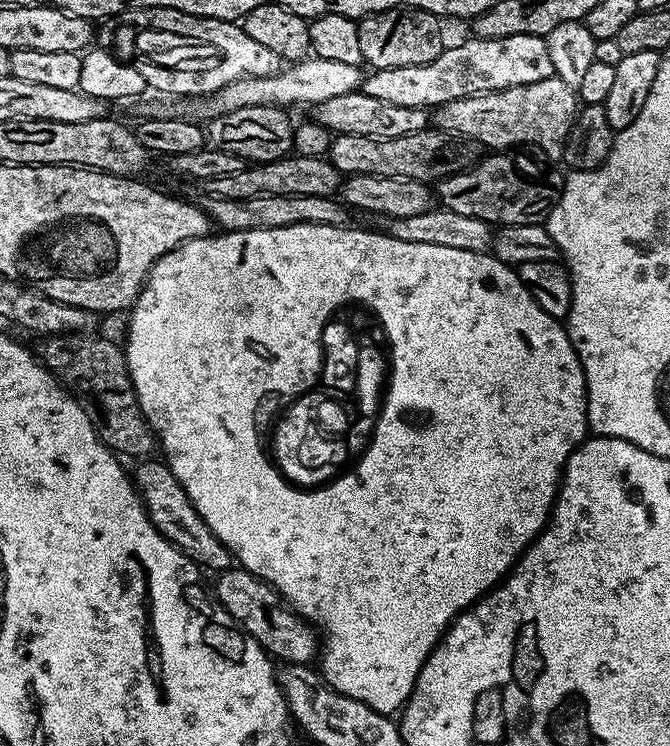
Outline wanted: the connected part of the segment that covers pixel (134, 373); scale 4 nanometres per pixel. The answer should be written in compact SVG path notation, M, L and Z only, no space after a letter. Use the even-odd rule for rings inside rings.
M295 224L266 230L221 231L216 234L220 236L209 234L179 244L174 250L158 258L158 262L149 270L148 279L144 281L144 287L141 288L135 304L130 309L132 317L128 320L128 341L123 341L122 347L128 363L128 373L138 398L138 406L152 427L159 447L160 444L164 447L163 459L174 474L174 478L182 482L182 490L186 490L194 510L198 510L206 526L210 526L210 530L218 534L218 538L227 546L239 567L245 568L260 580L265 580L287 601L292 611L319 629L322 633L322 651L318 656L318 672L325 684L342 695L365 703L378 714L391 717L399 713L412 697L422 666L440 643L449 624L461 612L472 607L481 596L491 592L512 571L522 549L548 523L570 454L576 445L584 443L589 435L588 383L578 354L568 337L567 327L557 317L546 314L542 306L538 306L530 290L522 286L520 273L513 265L504 264L498 257L488 252L454 250L453 247L423 245L422 242L404 242L384 232L383 236L380 232L367 232L364 228L352 227L338 224Z

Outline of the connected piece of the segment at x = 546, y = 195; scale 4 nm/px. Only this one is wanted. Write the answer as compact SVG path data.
M488 154L483 160L439 181L434 188L435 199L457 214L470 214L470 218L482 218L493 226L544 224L560 200L561 177L551 176L528 156Z

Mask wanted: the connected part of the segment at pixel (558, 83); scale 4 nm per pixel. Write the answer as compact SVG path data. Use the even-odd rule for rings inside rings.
M551 76L542 82L530 82L526 86L514 86L501 92L484 92L480 96L446 102L441 108L435 109L434 124L444 132L464 136L477 145L485 144L488 150L512 150L515 144L533 144L534 147L541 148L550 159L559 161L564 155L564 144L568 140L568 131L572 128L577 111L577 93L566 86L566 82Z

